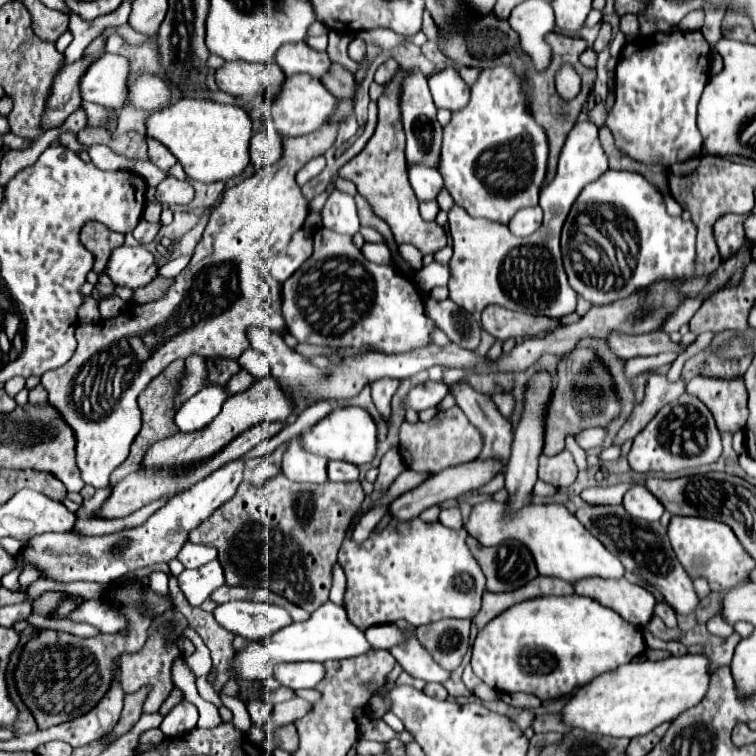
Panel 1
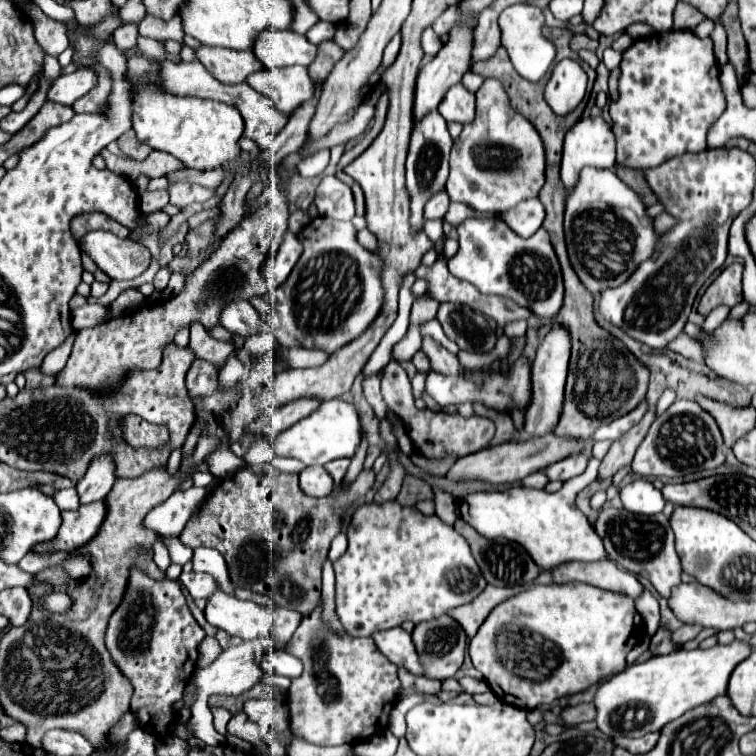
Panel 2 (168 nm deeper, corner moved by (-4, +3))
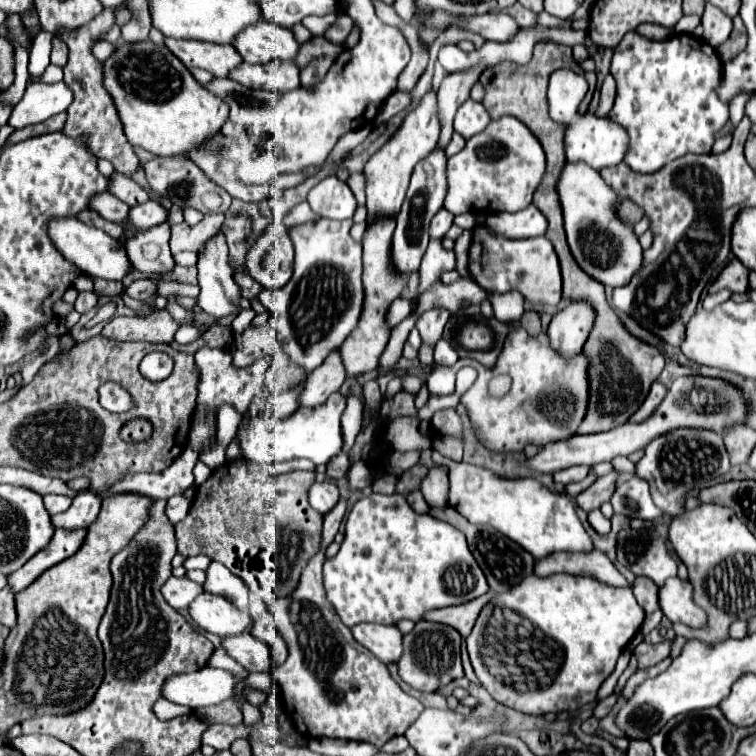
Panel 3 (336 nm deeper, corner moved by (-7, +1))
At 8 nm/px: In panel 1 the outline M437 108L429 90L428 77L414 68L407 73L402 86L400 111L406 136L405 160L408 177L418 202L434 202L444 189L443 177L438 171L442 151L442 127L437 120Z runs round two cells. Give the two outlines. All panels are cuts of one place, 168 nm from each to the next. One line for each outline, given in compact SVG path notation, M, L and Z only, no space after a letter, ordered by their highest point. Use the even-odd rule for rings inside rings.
M414 68L407 73L402 86L400 111L406 136L405 160L408 168L423 166L438 168L441 162L442 127L437 120L437 108L429 90L428 77Z
M414 166L408 168L408 177L418 202L434 202L444 189L443 177L438 168Z

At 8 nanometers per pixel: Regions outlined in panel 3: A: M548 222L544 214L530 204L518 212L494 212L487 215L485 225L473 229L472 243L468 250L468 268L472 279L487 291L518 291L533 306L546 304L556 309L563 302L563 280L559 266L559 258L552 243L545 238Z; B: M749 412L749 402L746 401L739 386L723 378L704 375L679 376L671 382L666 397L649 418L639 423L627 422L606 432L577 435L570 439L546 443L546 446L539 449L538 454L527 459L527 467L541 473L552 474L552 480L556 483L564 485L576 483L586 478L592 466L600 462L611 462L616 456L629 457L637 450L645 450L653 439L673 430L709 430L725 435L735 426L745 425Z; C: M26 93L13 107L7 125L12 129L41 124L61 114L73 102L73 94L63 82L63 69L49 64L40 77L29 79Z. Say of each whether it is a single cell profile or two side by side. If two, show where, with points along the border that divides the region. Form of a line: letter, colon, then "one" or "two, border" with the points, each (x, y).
A: two, border (485, 226), (495, 233), (512, 239), (544, 235)
B: two, border (590, 467), (575, 464), (558, 469), (552, 474)
C: two, border (62, 81), (45, 83), (29, 83)

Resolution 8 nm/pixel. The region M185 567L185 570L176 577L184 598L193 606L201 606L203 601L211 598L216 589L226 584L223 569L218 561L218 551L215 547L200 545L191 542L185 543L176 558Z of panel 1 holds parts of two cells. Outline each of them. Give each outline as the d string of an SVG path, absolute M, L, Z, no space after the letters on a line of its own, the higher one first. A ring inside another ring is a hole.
M187 542L176 559L184 565L185 569L197 569L218 560L218 551L215 547Z
M215 560L197 569L185 569L176 577L184 598L193 606L201 606L216 589L226 584L220 562Z

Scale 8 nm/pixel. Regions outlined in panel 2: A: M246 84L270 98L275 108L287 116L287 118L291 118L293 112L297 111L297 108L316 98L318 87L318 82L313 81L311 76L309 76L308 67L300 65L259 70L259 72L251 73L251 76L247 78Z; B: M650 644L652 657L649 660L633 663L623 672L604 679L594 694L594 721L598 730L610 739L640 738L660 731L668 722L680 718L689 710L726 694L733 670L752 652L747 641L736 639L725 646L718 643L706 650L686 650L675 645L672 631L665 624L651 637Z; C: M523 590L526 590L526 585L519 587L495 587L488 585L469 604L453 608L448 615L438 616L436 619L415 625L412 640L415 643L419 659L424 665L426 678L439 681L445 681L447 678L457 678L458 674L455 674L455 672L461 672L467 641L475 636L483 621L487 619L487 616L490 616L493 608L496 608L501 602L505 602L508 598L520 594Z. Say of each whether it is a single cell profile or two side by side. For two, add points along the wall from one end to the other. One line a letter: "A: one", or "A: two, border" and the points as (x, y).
A: one
B: two, border (677, 649), (666, 654), (652, 655)
C: two, border (448, 615), (458, 621), (469, 639)

